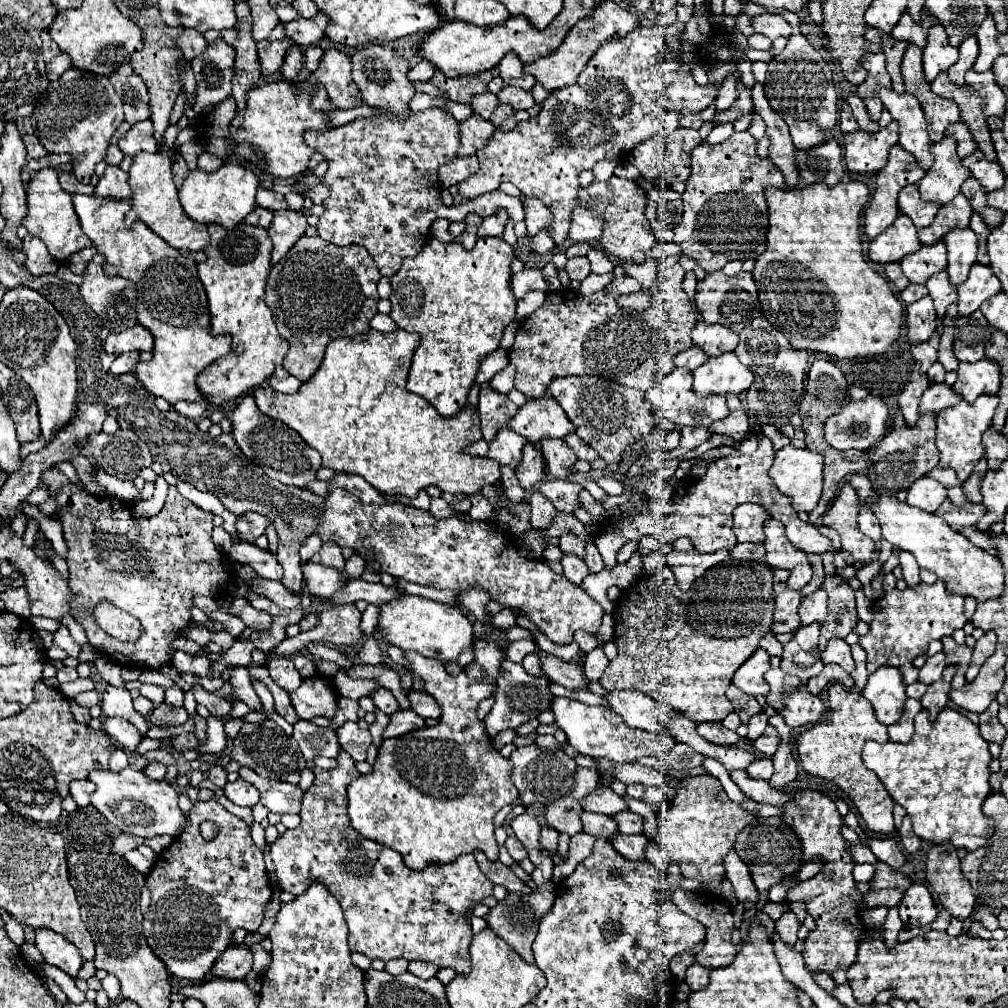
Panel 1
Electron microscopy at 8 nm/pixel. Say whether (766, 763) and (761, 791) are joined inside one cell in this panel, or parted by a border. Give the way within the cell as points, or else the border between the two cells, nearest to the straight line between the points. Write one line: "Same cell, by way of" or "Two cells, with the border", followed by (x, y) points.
Two cells, with the border (746, 769), (747, 774), (752, 779), (768, 781)

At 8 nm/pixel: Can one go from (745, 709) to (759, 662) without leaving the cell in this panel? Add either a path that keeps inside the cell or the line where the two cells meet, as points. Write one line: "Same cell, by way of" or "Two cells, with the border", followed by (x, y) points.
Two cells, with the border (732, 683), (735, 684), (737, 688), (740, 688), (743, 692), (745, 692), (745, 694), (750, 694), (751, 696), (756, 697)

